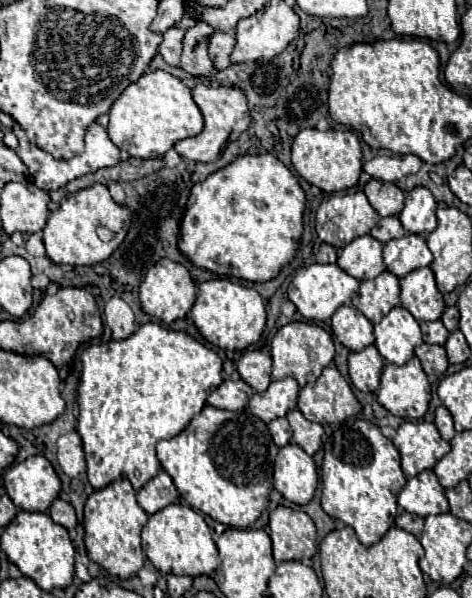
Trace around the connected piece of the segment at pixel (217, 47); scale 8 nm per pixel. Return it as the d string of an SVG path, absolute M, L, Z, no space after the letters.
M216 32L210 38L210 60L214 62L216 70L224 70L230 66L230 54L234 48L234 34Z

